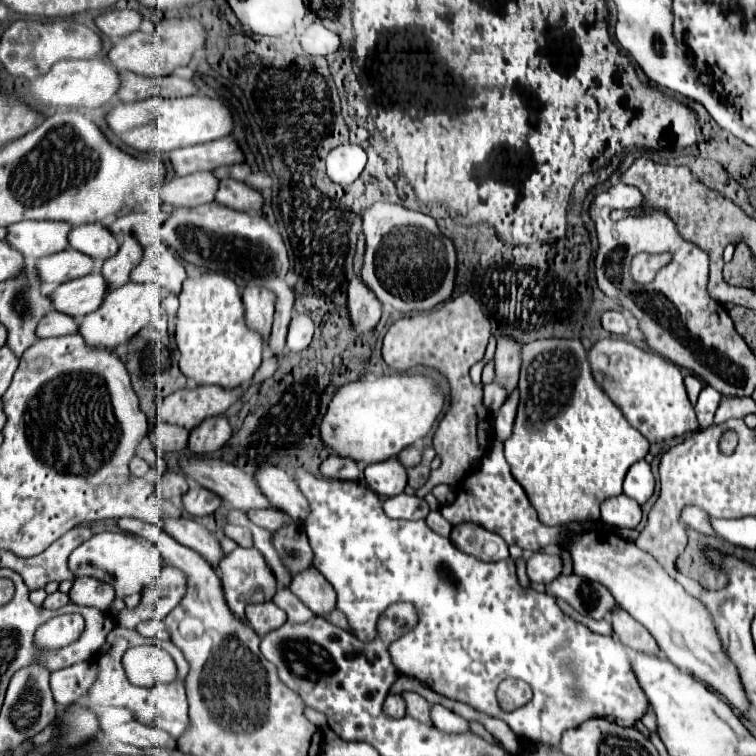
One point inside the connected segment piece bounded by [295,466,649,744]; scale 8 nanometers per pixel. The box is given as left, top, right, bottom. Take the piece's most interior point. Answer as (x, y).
(476, 627)

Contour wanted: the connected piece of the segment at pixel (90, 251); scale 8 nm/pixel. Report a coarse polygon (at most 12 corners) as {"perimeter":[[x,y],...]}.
{"perimeter":[[103,224],[73,226],[69,246],[107,260],[119,250]]}

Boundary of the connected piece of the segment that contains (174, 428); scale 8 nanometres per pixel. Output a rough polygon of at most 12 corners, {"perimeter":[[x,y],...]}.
{"perimeter":[[161,424],[151,436],[159,456],[185,450],[187,428]]}

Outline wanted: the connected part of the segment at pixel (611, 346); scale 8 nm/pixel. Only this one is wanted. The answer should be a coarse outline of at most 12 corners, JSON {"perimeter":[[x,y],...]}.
{"perimeter":[[623,338],[589,350],[597,384],[649,442],[699,428],[683,374]]}

